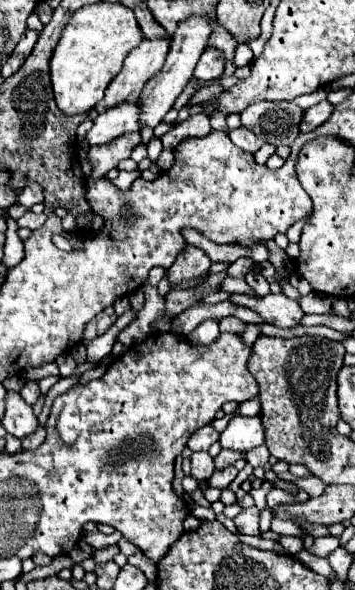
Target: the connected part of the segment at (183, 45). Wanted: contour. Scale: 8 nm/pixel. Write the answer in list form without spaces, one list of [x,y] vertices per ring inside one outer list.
[[[192,16],[192,18],[186,18],[184,22],[180,22],[176,34],[172,36],[172,46],[170,46],[168,58],[166,58],[162,70],[142,90],[142,96],[140,96],[140,104],[142,104],[140,122],[142,122],[142,126],[156,128],[162,122],[162,118],[172,108],[172,104],[178,98],[178,94],[184,90],[186,82],[192,78],[192,70],[194,70],[200,54],[206,50],[208,36],[210,36],[210,26],[208,26],[206,18]]]

